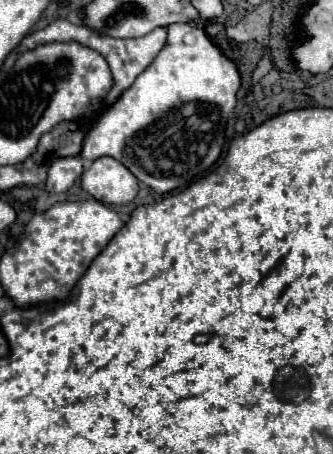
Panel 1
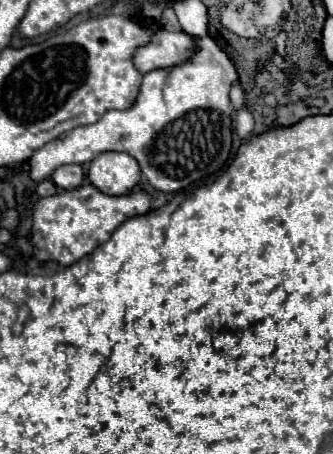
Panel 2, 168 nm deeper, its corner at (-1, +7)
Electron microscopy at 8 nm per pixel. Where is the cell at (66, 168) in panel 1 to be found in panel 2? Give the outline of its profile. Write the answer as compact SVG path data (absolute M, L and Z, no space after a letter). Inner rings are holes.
M62 165L52 175L50 181L62 189L76 189L84 179L84 171L80 165Z

